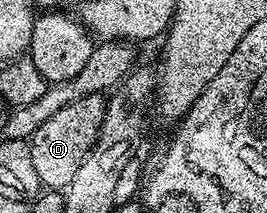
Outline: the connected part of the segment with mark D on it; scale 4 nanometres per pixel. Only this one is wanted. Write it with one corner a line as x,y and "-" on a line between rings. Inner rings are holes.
104,94
88,95
63,109
59,113
43,121
43,125
28,140
31,149
31,161
35,165
35,173
39,173
39,181
45,189
63,189
71,185
75,173
87,157
89,150
95,145
105,117
107,99

